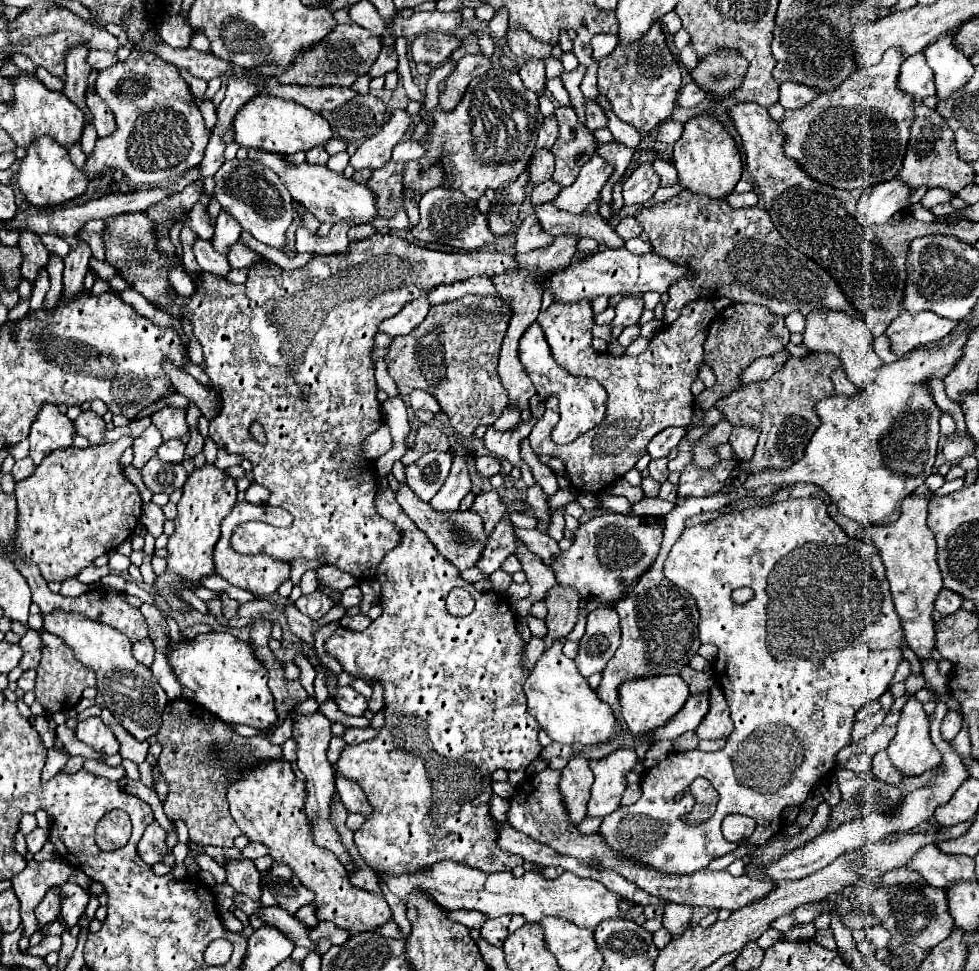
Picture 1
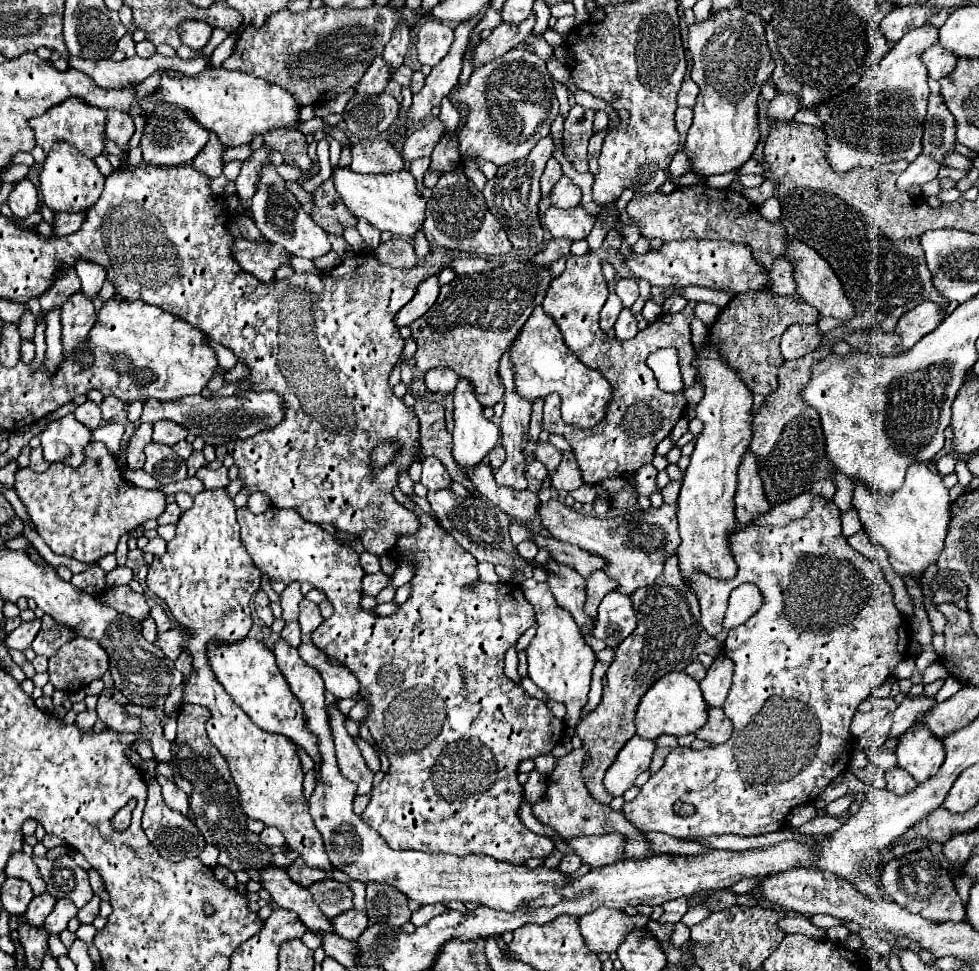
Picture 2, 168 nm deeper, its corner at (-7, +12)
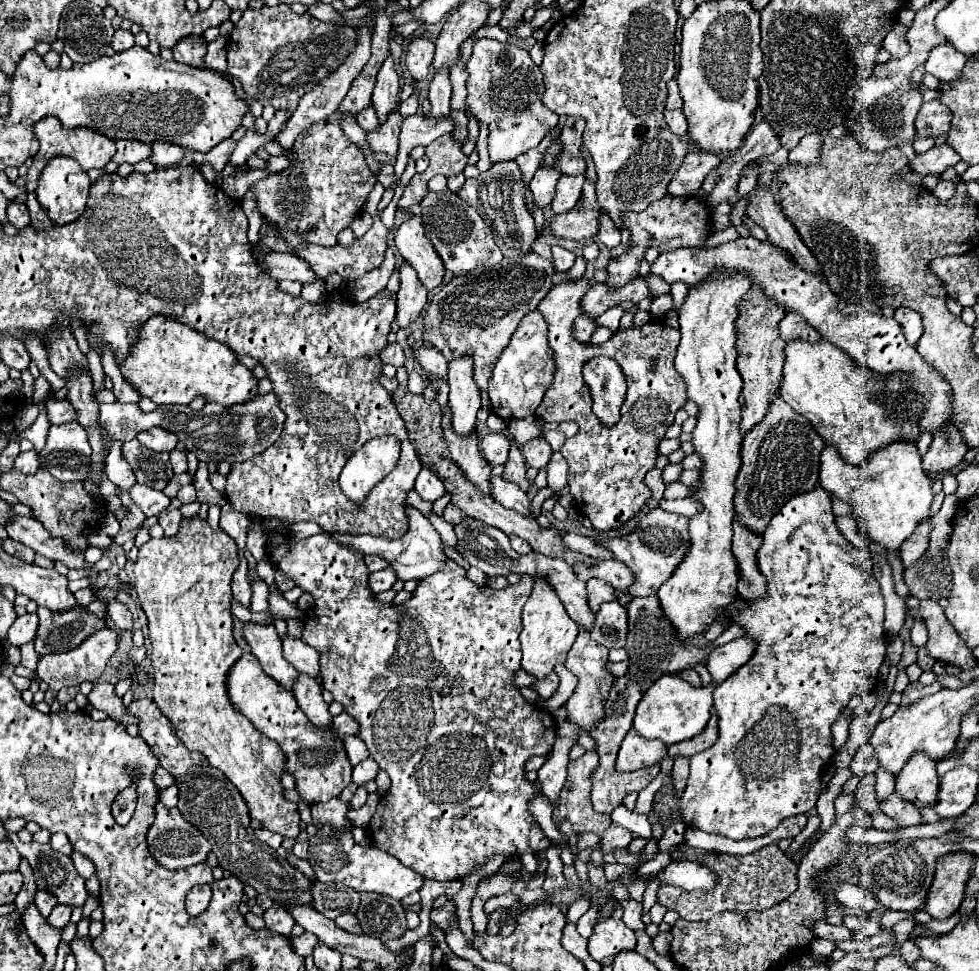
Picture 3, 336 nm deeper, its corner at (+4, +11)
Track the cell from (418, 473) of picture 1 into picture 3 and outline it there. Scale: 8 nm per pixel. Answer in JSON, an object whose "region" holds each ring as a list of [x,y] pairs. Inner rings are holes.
{"region":[[[423,468],[417,476],[417,482],[415,482],[415,492],[423,498],[423,500],[429,500],[429,502],[435,502],[439,500],[441,496],[445,496],[445,486],[443,482],[427,468]]]}

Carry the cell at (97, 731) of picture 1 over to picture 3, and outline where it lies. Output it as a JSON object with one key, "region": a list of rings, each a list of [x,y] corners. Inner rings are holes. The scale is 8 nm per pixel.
{"region":[[[95,682],[93,690],[89,692],[89,704],[97,710],[103,710],[109,714],[109,718],[121,722],[125,716],[131,716],[127,708],[123,706],[123,700],[115,694],[115,684],[111,682]]]}

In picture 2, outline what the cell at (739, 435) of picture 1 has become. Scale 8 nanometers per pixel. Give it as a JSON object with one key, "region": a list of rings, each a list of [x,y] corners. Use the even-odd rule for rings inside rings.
{"region":[[[746,449],[742,463],[738,467],[738,487],[734,495],[734,505],[736,505],[734,515],[738,523],[748,523],[748,519],[752,519],[756,511],[764,513],[770,509],[770,503],[764,497],[756,455],[750,449]]]}

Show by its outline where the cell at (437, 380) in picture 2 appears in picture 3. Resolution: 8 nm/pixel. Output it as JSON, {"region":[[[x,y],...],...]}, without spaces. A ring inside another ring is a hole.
{"region":[[[423,344],[417,350],[413,350],[413,354],[425,372],[429,372],[435,378],[445,378],[447,360],[433,344]]]}

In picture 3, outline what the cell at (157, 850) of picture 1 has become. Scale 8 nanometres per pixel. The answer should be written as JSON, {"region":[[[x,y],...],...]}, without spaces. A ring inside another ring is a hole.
{"region":[[[157,804],[155,810],[157,810],[155,812],[157,818],[155,818],[155,822],[153,822],[153,826],[149,828],[149,834],[147,834],[149,850],[151,850],[153,858],[157,858],[157,862],[161,862],[169,870],[187,868],[187,866],[205,862],[207,856],[209,856],[209,852],[211,852],[209,840],[191,822],[187,822],[177,808],[169,810],[163,804]]]}

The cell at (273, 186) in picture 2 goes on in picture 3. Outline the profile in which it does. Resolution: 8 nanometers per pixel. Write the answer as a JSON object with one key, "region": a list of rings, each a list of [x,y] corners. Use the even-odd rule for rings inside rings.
{"region":[[[377,182],[369,194],[364,208],[364,212],[371,214],[373,218],[373,226],[371,226],[371,230],[369,230],[365,236],[355,238],[351,246],[341,246],[341,244],[331,246],[331,248],[325,248],[325,246],[313,246],[313,244],[303,244],[303,240],[301,240],[295,232],[283,232],[283,234],[281,234],[275,226],[273,226],[273,232],[275,232],[279,238],[283,238],[287,244],[295,246],[295,250],[297,250],[299,258],[307,260],[307,262],[309,262],[309,266],[317,272],[317,276],[319,276],[319,278],[327,278],[329,274],[335,274],[335,272],[337,272],[343,280],[357,280],[357,278],[361,278],[363,274],[367,274],[367,272],[371,272],[371,270],[379,268],[379,266],[381,266],[381,262],[383,262],[383,258],[385,258],[389,232],[387,232],[387,228],[385,228],[385,224],[381,222],[381,218],[377,212],[377,206],[384,191],[385,188],[383,185]]]}

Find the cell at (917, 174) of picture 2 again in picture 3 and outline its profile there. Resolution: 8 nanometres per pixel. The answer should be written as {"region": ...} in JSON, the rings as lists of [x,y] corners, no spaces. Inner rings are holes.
{"region":[[[933,146],[931,150],[917,154],[917,158],[911,162],[911,170],[919,176],[929,176],[929,174],[943,174],[947,168],[955,166],[961,160],[961,156],[949,146]]]}

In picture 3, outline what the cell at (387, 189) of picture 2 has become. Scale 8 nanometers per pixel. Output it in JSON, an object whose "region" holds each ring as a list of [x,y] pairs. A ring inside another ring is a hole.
{"region":[[[417,216],[405,218],[405,222],[393,234],[401,256],[415,268],[421,284],[429,292],[441,286],[445,278],[445,266],[441,264],[441,258],[437,258],[431,240],[425,236],[423,220]]]}

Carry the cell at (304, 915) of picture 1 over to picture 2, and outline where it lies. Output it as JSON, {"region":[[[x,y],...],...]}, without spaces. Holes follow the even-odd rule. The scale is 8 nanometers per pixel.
{"region":[[[324,879],[308,887],[308,891],[328,919],[352,909],[352,889],[346,883]]]}

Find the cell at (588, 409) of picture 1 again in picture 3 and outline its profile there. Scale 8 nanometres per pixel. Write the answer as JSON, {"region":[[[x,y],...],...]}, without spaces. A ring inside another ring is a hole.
{"region":[[[539,310],[529,312],[525,320],[517,326],[517,332],[513,334],[513,340],[509,342],[509,348],[499,356],[493,376],[489,380],[489,400],[491,410],[495,416],[503,420],[515,420],[515,418],[527,418],[533,416],[537,406],[543,400],[543,394],[547,392],[549,384],[553,382],[553,350],[545,342],[545,330],[547,324]]]}

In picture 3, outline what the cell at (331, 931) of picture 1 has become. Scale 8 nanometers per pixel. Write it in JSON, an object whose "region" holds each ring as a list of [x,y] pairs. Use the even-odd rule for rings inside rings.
{"region":[[[341,914],[339,918],[335,918],[335,924],[337,924],[339,928],[351,932],[351,934],[359,934],[359,932],[361,932],[361,926],[359,926],[355,914]]]}

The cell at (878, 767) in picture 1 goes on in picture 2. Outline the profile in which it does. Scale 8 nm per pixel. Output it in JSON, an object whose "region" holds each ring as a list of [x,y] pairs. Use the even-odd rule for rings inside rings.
{"region":[[[894,767],[890,771],[886,771],[886,789],[888,791],[896,791],[898,795],[902,795],[904,791],[912,791],[912,787],[916,787],[916,781],[912,779],[912,775],[908,775],[908,771]]]}

